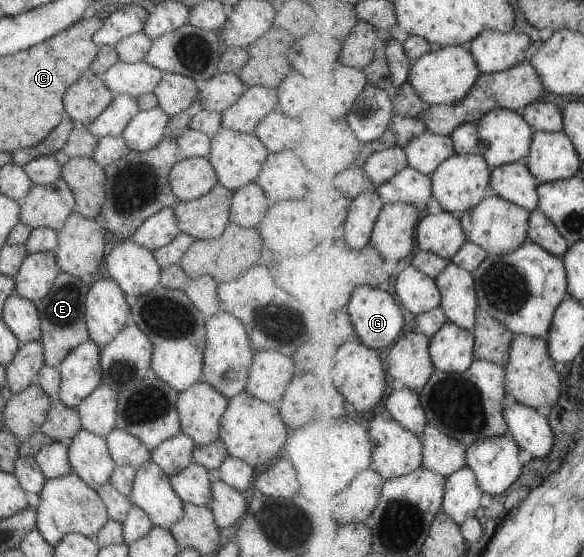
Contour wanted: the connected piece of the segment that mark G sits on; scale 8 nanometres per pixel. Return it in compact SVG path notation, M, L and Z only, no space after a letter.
M370 285L359 286L353 292L350 299L348 318L352 319L357 335L360 340L371 349L381 349L388 344L392 344L394 340L400 338L402 330L404 330L404 314L400 304L394 300L394 296L386 290L380 288L372 288Z

